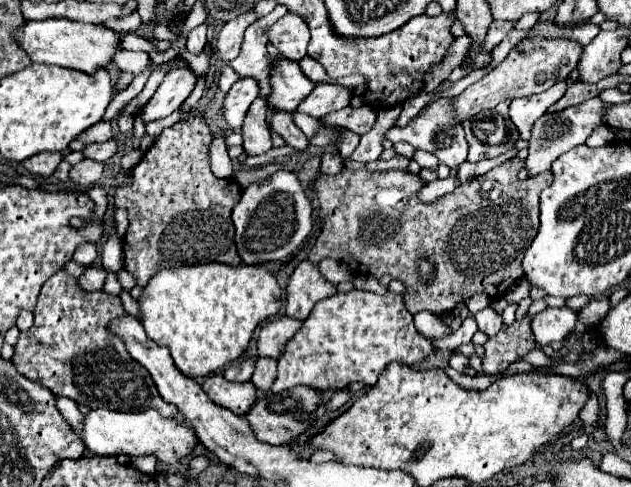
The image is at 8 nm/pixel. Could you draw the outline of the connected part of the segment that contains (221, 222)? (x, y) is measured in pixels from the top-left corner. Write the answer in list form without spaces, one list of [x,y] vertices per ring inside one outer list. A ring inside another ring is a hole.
[[[185,117],[183,121],[163,129],[159,139],[149,147],[141,157],[137,167],[131,171],[129,185],[117,191],[115,205],[129,211],[129,229],[123,237],[123,257],[125,269],[137,279],[137,285],[143,287],[161,267],[175,265],[193,265],[193,263],[227,263],[239,265],[241,259],[233,241],[233,221],[231,209],[239,203],[241,187],[235,179],[219,179],[209,169],[207,145],[213,135],[203,117]]]

